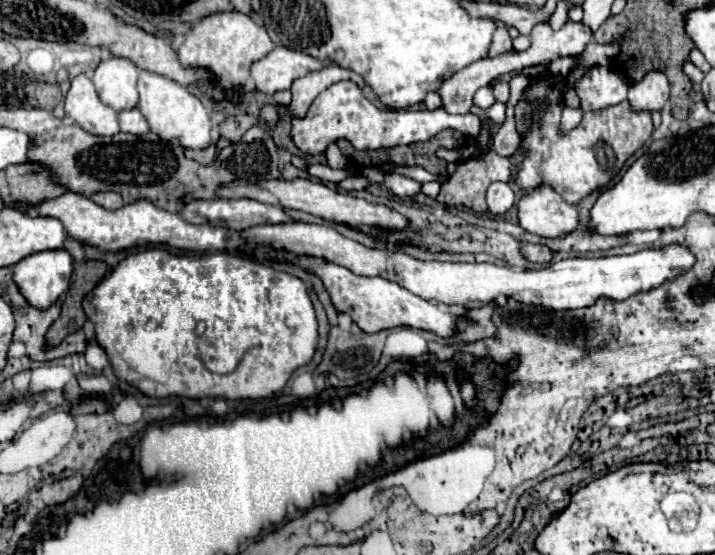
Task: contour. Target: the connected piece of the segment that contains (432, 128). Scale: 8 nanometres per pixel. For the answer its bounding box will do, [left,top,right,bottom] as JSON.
[292,82,480,154]

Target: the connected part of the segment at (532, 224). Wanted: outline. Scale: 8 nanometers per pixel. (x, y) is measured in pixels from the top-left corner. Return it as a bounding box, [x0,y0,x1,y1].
[518,186,580,238]

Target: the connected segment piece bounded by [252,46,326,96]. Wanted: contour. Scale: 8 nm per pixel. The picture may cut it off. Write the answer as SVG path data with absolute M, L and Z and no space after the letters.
M276 46L268 56L252 64L252 78L262 94L272 96L278 90L290 90L296 78L314 70L322 70L324 66L324 62L308 54Z

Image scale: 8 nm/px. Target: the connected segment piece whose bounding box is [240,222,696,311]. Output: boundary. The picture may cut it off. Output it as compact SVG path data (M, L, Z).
M302 222L274 224L274 226L252 226L240 232L250 244L270 246L284 250L294 256L314 256L344 266L360 276L382 276L414 292L424 300L436 300L448 306L464 306L468 310L482 308L494 302L500 294L520 304L544 306L550 310L574 310L594 306L598 298L626 300L640 292L658 288L674 278L686 274L696 258L682 244L670 244L660 250L642 250L632 256L608 256L608 258L570 258L554 262L540 270L512 270L496 264L454 264L454 262L424 262L404 252L390 252L380 248L366 248L360 242L344 238L332 226L316 226Z

